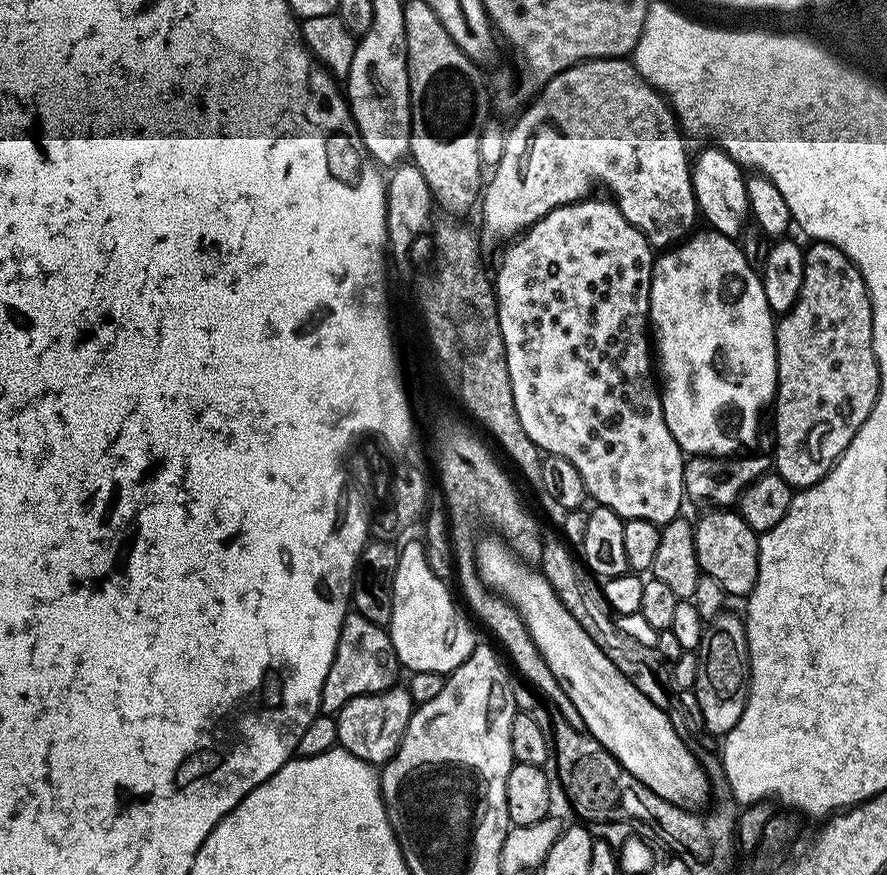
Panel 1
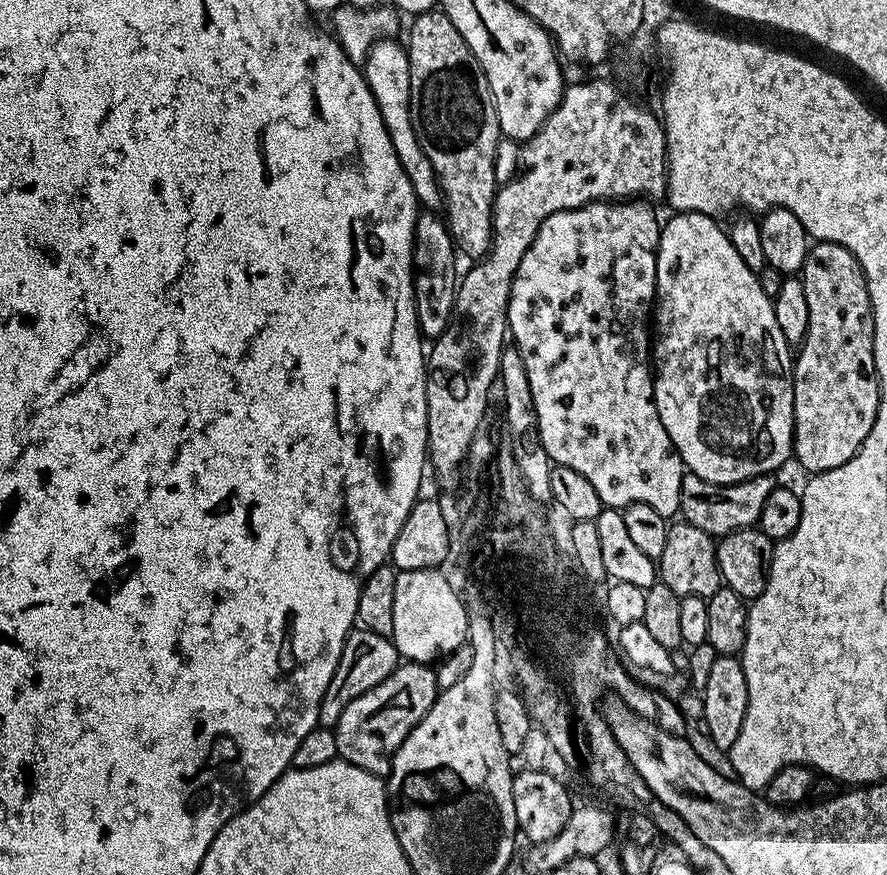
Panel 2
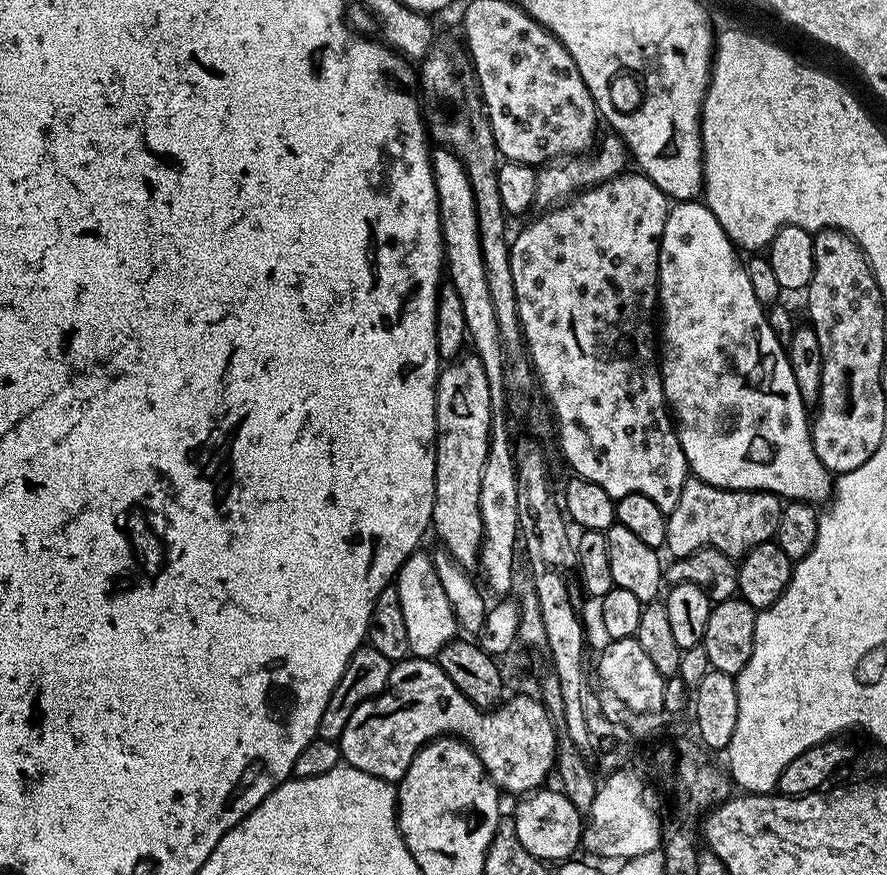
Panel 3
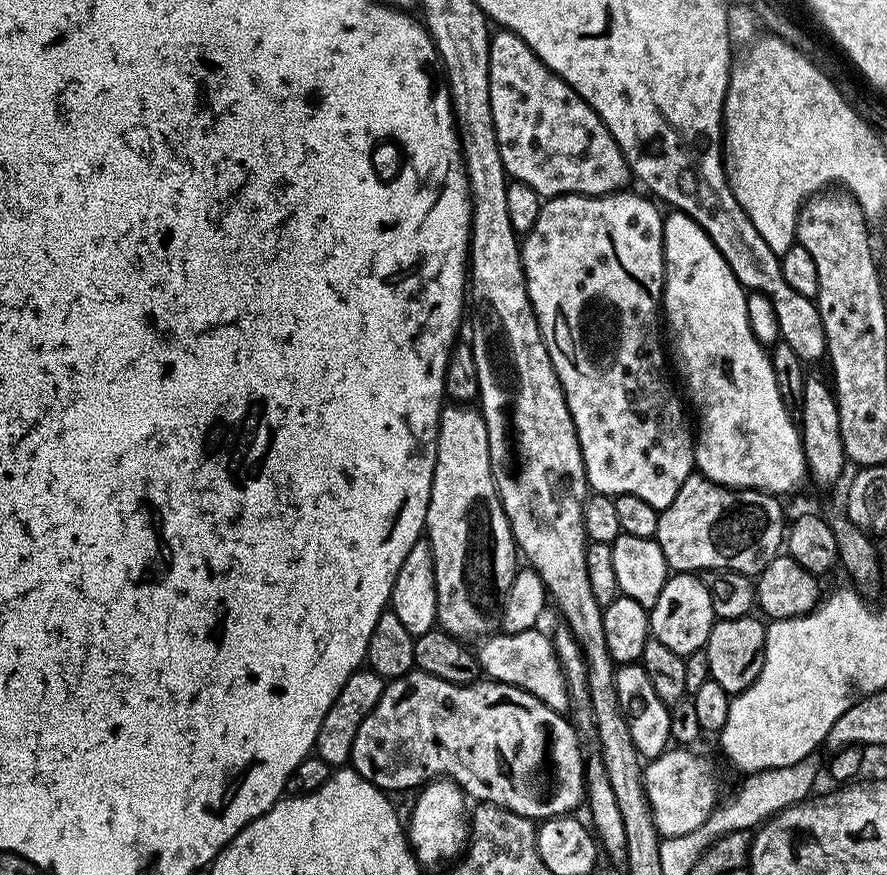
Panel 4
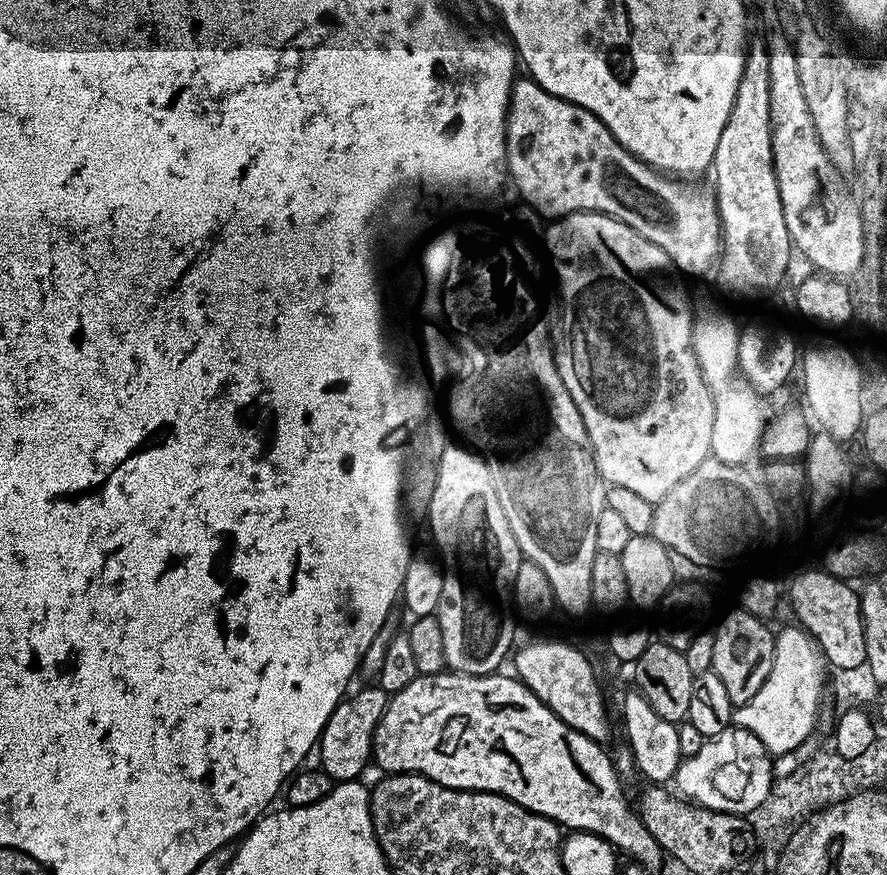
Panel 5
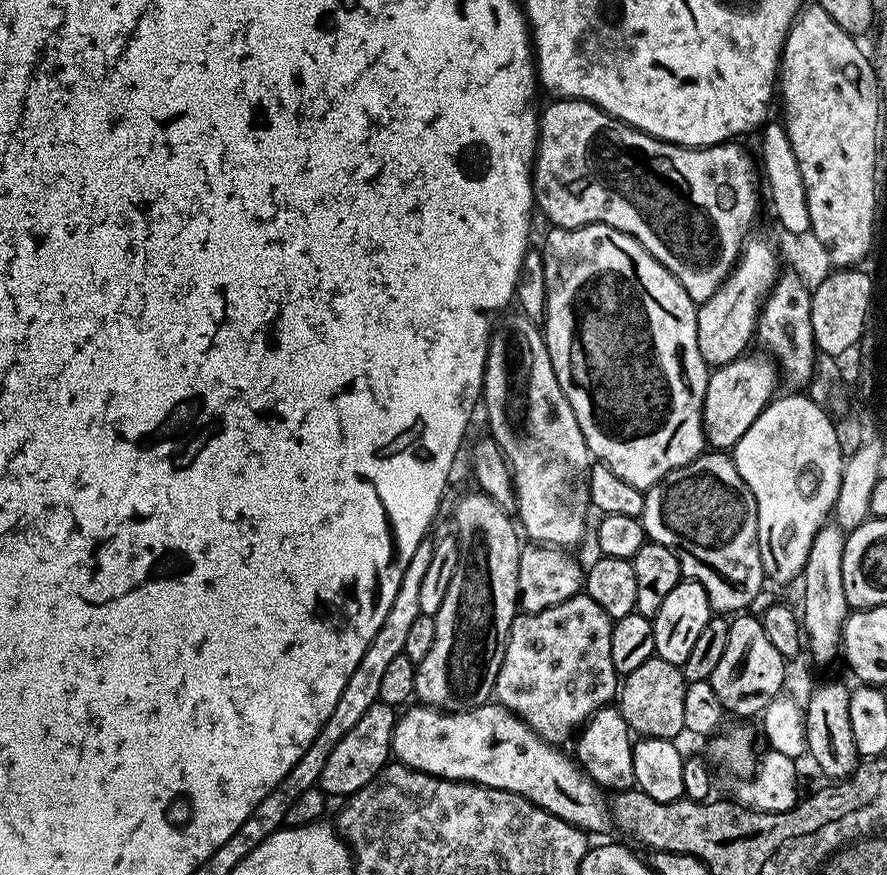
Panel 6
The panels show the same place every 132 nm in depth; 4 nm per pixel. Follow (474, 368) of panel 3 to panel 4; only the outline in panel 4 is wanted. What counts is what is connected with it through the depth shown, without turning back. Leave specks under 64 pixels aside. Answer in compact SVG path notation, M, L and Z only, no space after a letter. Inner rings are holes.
M451 404L440 409L440 429L436 435L436 465L424 526L427 542L432 547L436 579L436 619L439 627L465 642L472 642L472 639L475 641L477 638L491 636L500 628L506 594L518 571L518 549L512 538L512 527L508 525L504 508L500 505L496 479L492 477L490 438L484 414L476 406L467 408L464 404Z

